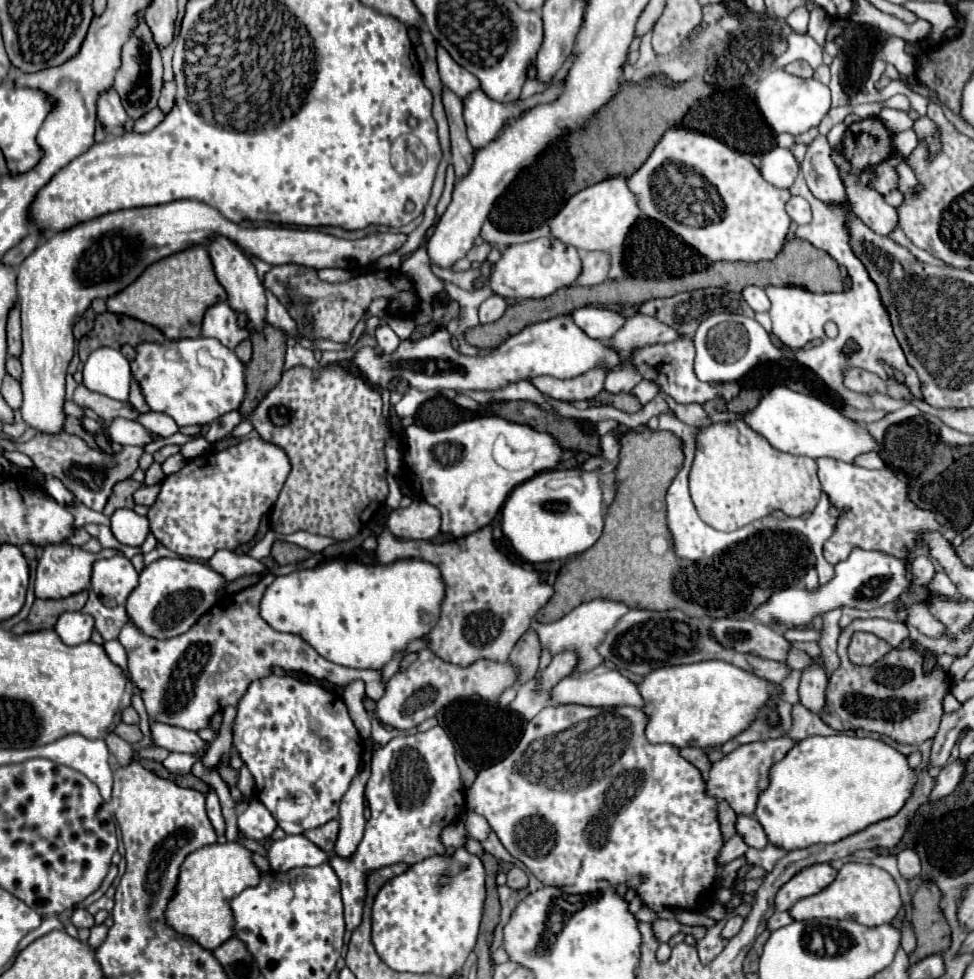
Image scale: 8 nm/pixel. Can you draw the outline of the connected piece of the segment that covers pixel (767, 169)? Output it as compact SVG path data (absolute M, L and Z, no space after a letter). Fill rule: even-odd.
M774 147L762 155L760 173L768 183L780 189L788 189L795 181L798 169L797 161L787 148Z

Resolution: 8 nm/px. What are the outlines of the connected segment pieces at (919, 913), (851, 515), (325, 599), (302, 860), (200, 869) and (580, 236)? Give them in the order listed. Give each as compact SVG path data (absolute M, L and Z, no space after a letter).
M934 883L920 885L912 895L912 927L916 933L916 949L910 953L910 963L928 955L940 953L950 945L948 923L938 909L940 891Z
M820 457L816 459L816 465L818 465L822 491L828 495L830 503L836 507L850 509L844 517L838 519L838 527L834 535L824 543L824 557L828 563L836 565L844 561L854 547L878 549L878 551L888 551L892 555L906 557L908 551L914 549L916 533L940 527L934 521L934 515L930 511L920 511L906 497L908 491L906 481L902 481L892 471L888 469L870 471L832 457Z
M402 559L380 567L354 561L328 561L314 569L276 577L262 595L260 617L276 631L300 635L328 661L356 669L382 669L396 651L406 649L412 639L424 637L436 625L440 599L444 599L444 585L440 583L438 567L432 563Z
M286 835L268 847L266 859L270 863L270 871L288 871L292 867L314 867L326 863L328 855L314 843L308 843L304 835Z
M214 843L202 847L186 857L180 867L178 883L172 899L166 905L164 917L168 927L176 933L190 937L202 949L216 949L232 937L232 911L228 901L244 889L260 881L260 871L252 863L252 853L240 843Z
M612 177L572 195L564 209L550 221L552 235L562 243L574 245L582 251L610 251L624 243L630 227L638 221L638 217L638 197L630 191L628 181L624 177Z

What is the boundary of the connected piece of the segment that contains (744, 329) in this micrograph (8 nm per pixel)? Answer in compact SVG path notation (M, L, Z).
M716 313L700 323L696 335L696 361L694 371L700 381L736 381L746 375L752 367L764 361L780 361L784 359L784 351L778 349L770 333L756 321L736 313Z

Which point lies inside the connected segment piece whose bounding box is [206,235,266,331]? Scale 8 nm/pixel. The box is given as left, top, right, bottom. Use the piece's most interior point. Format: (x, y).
(233, 267)

